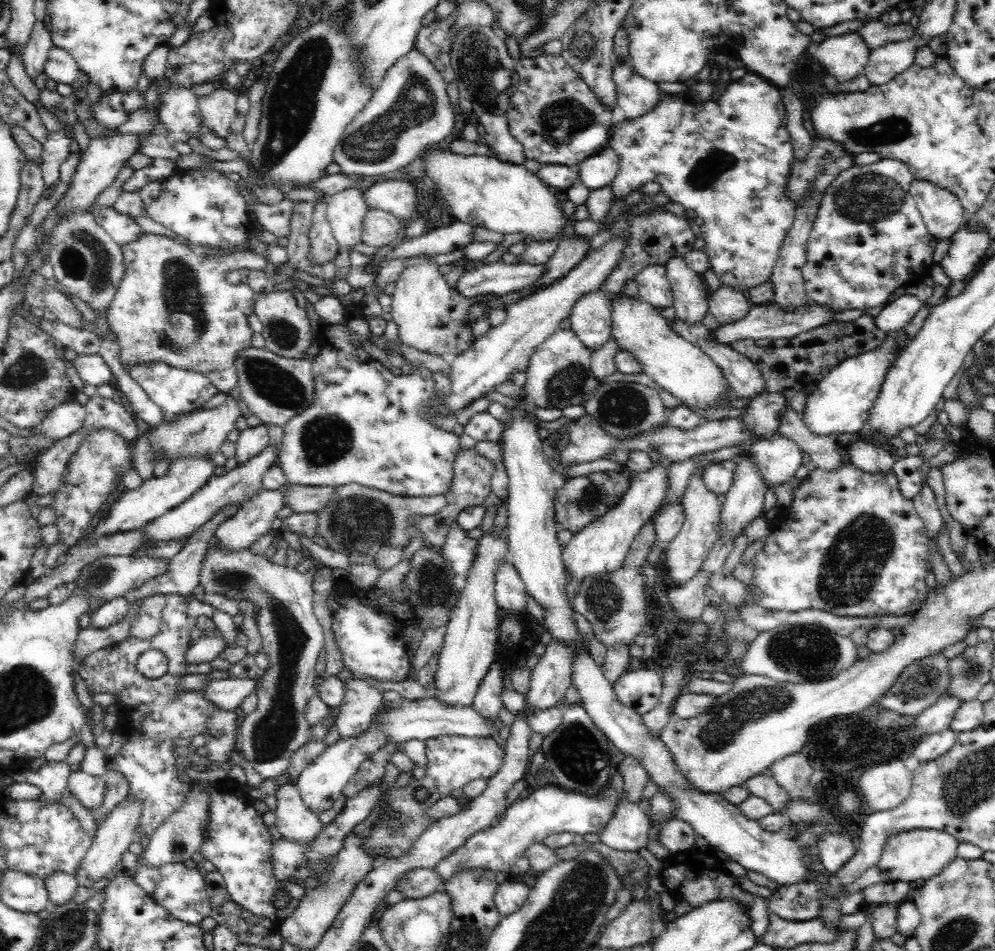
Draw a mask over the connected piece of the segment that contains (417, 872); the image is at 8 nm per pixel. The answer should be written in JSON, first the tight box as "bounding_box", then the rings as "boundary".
{"bounding_box":[394,867,442,899],"boundary":[[[421,867],[406,872],[395,884],[394,890],[400,891],[406,899],[421,899],[442,889],[436,872]]]}

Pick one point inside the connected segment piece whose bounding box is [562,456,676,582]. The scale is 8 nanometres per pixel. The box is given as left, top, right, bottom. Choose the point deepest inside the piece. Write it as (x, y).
(601, 546)

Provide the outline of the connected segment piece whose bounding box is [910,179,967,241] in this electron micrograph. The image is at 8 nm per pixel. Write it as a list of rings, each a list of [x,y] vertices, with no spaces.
[[[913,179],[910,187],[924,224],[934,239],[950,239],[967,216],[958,197],[932,183]]]

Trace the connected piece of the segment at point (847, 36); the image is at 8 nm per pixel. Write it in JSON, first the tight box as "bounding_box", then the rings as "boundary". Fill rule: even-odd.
{"bounding_box":[806,31,871,85],"boundary":[[[857,31],[827,36],[818,43],[811,40],[806,51],[824,66],[827,74],[834,76],[842,85],[864,70],[871,53]]]}

